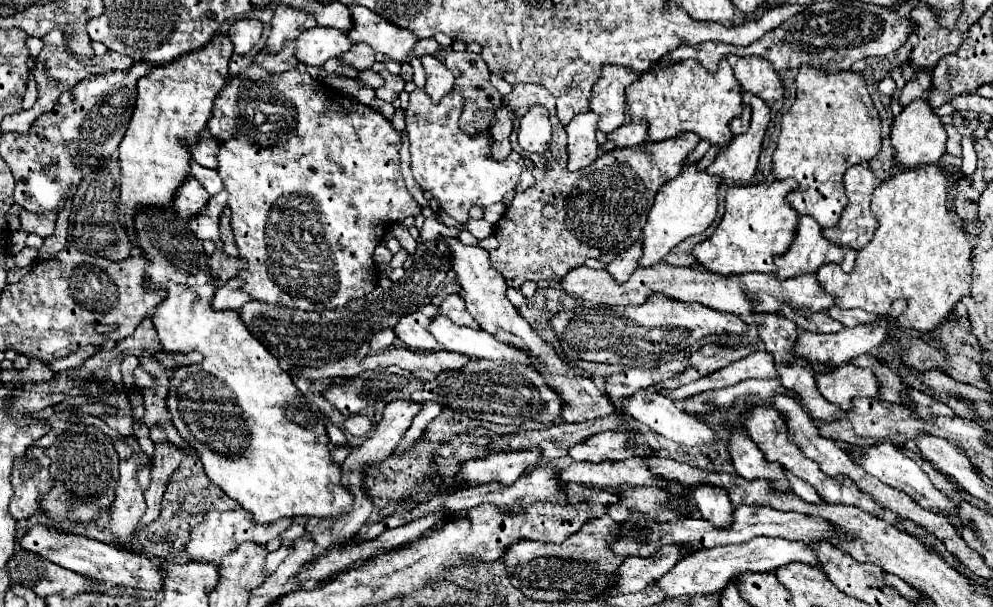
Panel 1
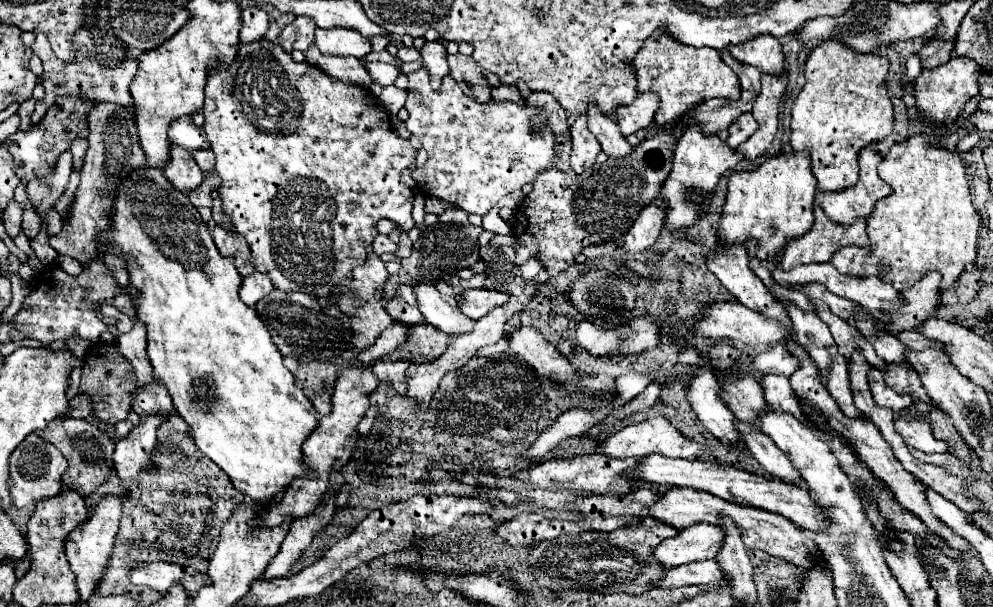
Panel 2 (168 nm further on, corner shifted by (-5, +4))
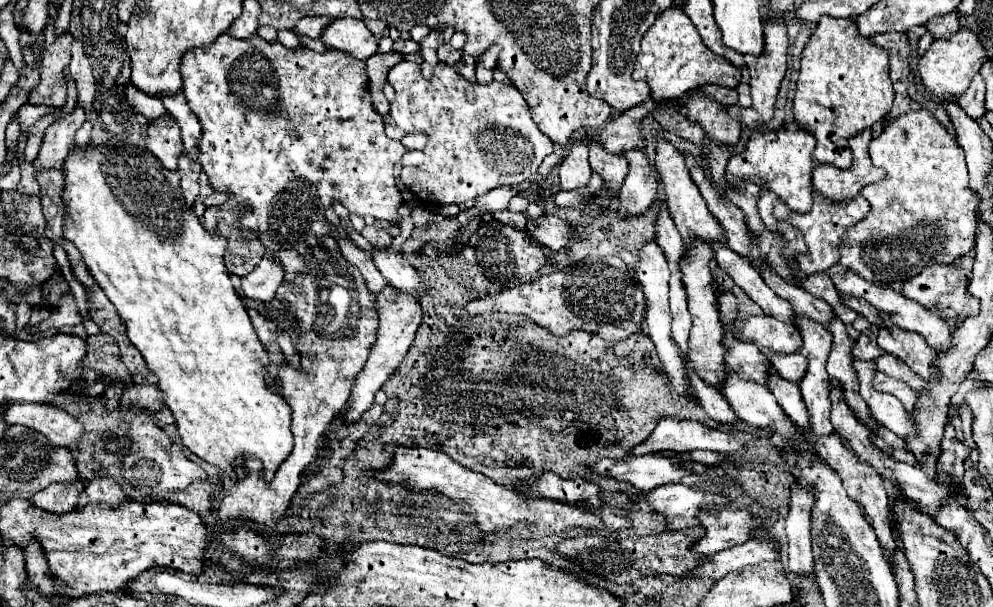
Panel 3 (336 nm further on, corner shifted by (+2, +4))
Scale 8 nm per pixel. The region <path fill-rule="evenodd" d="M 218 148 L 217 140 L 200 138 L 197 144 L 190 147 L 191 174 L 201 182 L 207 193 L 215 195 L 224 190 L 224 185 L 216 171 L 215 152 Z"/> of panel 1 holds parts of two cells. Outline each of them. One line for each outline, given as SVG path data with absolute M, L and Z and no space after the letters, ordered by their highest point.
M200 138L197 144L190 147L192 160L195 160L200 166L216 169L215 152L217 148L217 140L213 138Z
M191 159L190 163L191 174L194 178L198 179L201 182L201 185L204 186L207 193L210 195L215 195L217 192L224 190L224 185L222 180L220 179L219 174L217 174L216 169L206 168L204 166L200 166L195 162L195 160Z

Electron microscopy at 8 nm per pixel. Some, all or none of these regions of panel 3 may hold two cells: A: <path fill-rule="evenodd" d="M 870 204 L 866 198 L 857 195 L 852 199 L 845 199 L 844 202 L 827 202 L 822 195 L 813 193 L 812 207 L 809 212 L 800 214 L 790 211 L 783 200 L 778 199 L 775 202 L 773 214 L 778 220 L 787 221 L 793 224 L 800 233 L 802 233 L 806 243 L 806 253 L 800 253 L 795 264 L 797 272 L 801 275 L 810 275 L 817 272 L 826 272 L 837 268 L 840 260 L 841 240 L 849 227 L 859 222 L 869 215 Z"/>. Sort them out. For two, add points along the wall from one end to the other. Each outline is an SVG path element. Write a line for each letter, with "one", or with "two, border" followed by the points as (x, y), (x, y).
A: one

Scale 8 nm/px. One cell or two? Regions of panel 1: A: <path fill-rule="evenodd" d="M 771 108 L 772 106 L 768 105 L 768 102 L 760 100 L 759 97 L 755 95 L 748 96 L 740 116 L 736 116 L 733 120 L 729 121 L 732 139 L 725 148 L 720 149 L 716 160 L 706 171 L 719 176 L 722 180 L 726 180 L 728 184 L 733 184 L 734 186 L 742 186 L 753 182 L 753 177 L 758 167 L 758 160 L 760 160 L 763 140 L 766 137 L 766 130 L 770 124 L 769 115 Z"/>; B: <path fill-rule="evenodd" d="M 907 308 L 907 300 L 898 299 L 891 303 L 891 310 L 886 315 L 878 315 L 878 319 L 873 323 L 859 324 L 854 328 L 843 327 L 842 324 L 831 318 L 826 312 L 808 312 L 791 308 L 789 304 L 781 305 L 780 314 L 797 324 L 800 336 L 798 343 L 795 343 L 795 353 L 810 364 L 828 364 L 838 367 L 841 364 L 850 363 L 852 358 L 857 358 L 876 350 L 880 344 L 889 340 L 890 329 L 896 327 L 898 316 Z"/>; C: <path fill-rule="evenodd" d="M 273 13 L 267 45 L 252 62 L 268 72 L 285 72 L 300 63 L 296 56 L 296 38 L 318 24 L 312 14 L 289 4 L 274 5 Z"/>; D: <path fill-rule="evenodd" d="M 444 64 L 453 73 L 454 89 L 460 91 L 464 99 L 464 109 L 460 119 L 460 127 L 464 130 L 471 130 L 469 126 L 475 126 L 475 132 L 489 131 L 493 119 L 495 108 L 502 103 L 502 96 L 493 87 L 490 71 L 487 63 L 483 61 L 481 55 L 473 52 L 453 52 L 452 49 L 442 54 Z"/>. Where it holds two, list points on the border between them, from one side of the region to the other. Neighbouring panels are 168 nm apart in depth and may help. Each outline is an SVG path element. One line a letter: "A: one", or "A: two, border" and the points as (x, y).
A: two, border (746, 103), (750, 106), (751, 111), (748, 127), (745, 132), (732, 137)
B: two, border (844, 327), (828, 333), (809, 330), (802, 330), (800, 332)
C: two, border (295, 40), (288, 40), (274, 52), (270, 51), (267, 46)
D: one

